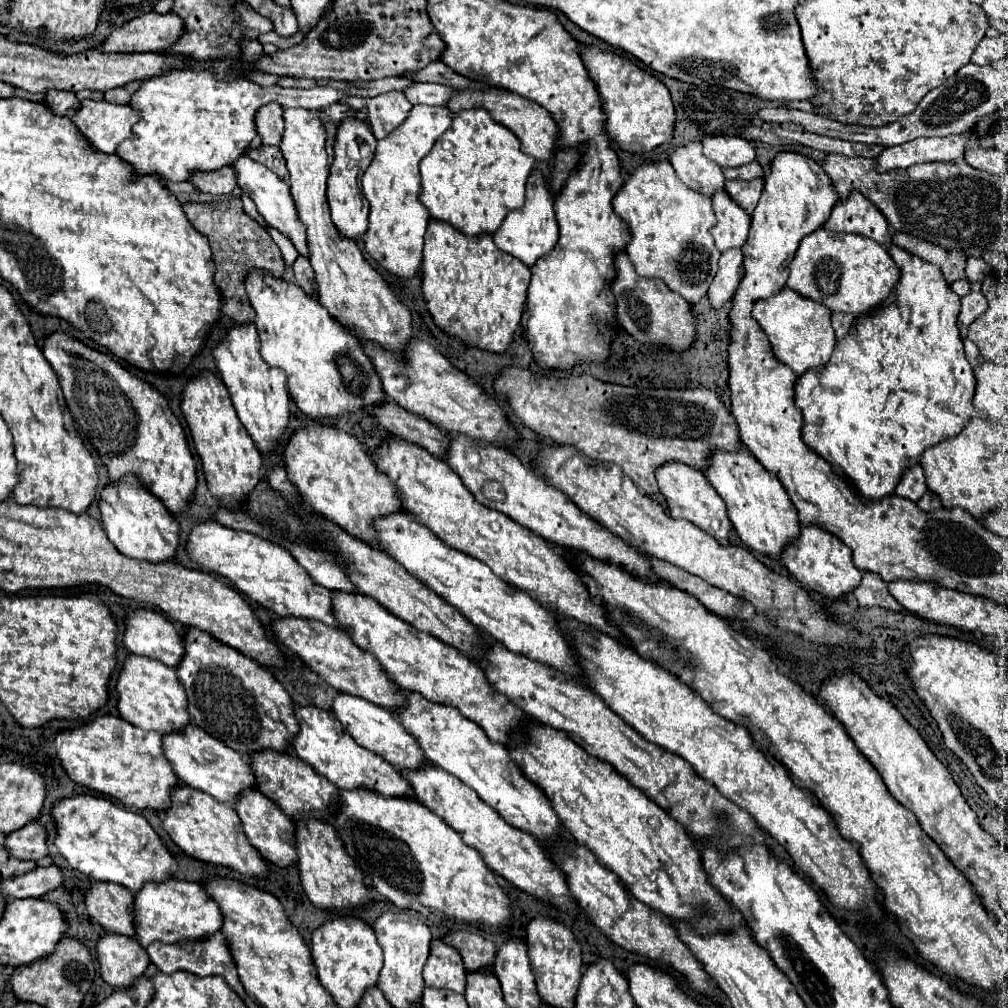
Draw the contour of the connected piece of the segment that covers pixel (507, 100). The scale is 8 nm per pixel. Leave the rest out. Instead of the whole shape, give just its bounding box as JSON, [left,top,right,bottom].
[447,90,561,162]

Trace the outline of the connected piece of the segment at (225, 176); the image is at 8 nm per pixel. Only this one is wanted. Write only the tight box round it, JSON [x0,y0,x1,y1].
[189,166,235,196]

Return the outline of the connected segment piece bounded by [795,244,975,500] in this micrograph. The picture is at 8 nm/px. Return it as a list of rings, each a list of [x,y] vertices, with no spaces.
[[[889,244],[889,254],[901,272],[901,278],[895,284],[891,298],[885,304],[879,304],[873,312],[867,312],[867,314],[855,318],[851,332],[843,340],[837,340],[831,360],[819,368],[811,368],[811,370],[803,372],[795,382],[795,404],[803,412],[803,418],[805,418],[803,442],[811,450],[815,450],[819,456],[823,456],[829,464],[839,466],[845,472],[845,476],[849,476],[849,480],[855,484],[855,488],[861,492],[861,496],[871,498],[871,500],[879,500],[883,496],[893,494],[903,472],[907,468],[919,464],[919,456],[923,454],[923,450],[927,450],[929,446],[937,444],[939,440],[955,436],[955,434],[959,434],[959,430],[963,430],[963,426],[967,424],[967,420],[973,414],[971,398],[973,398],[973,390],[975,390],[975,374],[973,374],[971,364],[965,358],[963,342],[961,342],[961,334],[959,334],[959,326],[957,326],[959,296],[955,296],[955,292],[951,292],[947,280],[943,280],[943,274],[933,264],[919,260],[919,256],[911,256],[911,252],[903,252],[903,248],[895,248],[895,244]]]

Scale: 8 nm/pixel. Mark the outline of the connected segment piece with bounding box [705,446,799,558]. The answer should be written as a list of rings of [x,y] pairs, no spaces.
[[[745,446],[735,452],[727,450],[709,452],[705,476],[727,504],[729,520],[735,526],[743,544],[771,558],[779,558],[785,544],[799,534],[797,510],[789,500],[789,494],[779,482],[779,478],[767,472]]]

